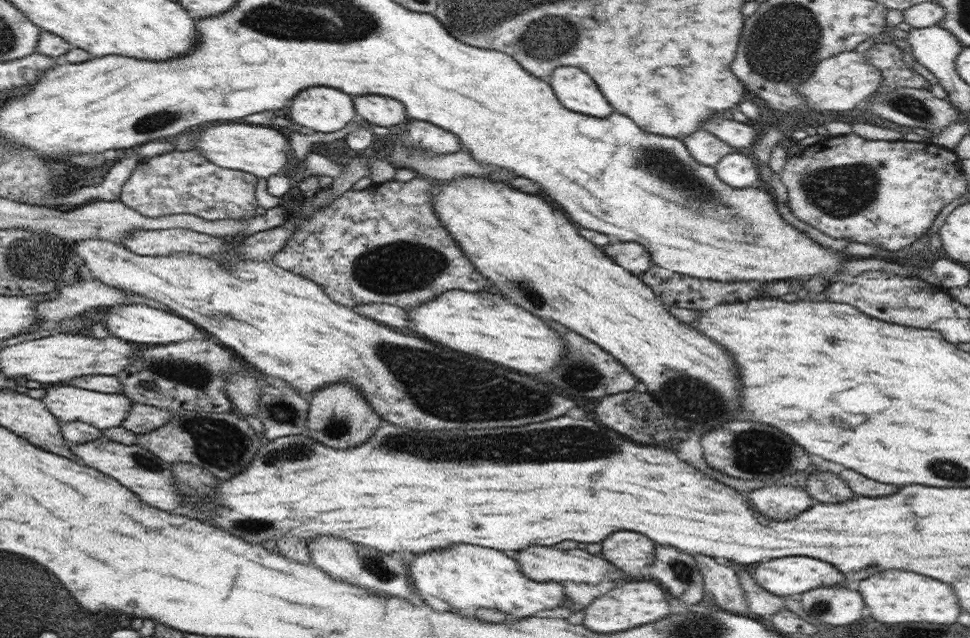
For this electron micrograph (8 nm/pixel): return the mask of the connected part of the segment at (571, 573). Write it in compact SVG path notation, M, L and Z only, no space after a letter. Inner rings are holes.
M528 546L516 554L516 562L520 564L520 570L528 578L538 582L588 582L598 584L604 574L610 570L610 564L604 558L592 556L586 550L560 550L555 546Z

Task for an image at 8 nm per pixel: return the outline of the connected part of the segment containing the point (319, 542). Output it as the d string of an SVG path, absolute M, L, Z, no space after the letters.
M320 536L312 542L308 542L310 558L316 566L322 566L332 574L334 578L342 578L346 582L354 582L358 586L366 586L369 590L378 590L378 592L390 592L394 596L399 596L408 601L415 600L410 596L410 576L408 574L409 564L400 564L392 554L380 554L372 548L364 548L362 544L354 544L350 540L342 540L336 536Z

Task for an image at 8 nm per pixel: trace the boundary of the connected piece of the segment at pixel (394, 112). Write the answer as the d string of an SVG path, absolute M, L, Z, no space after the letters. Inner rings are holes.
M362 95L353 97L353 104L358 119L367 121L372 125L396 126L406 120L406 110L398 101L389 96Z

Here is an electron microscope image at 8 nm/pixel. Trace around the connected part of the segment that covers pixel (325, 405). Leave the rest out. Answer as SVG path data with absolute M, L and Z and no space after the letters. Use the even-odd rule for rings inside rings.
M334 384L313 393L313 399L309 402L307 420L306 433L310 438L330 448L356 448L364 444L380 428L382 422L380 414L372 412L364 396L348 384Z

